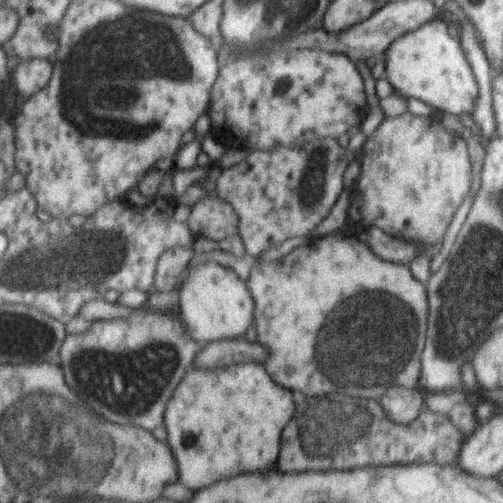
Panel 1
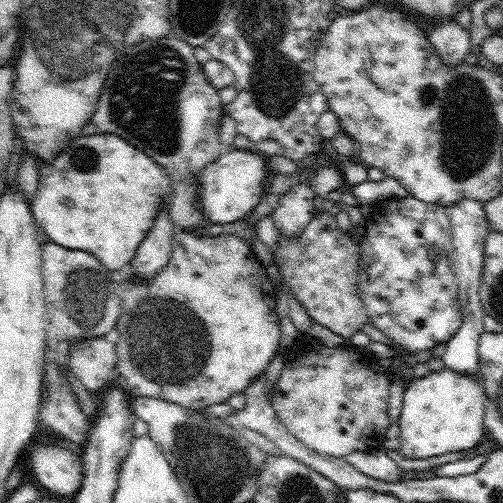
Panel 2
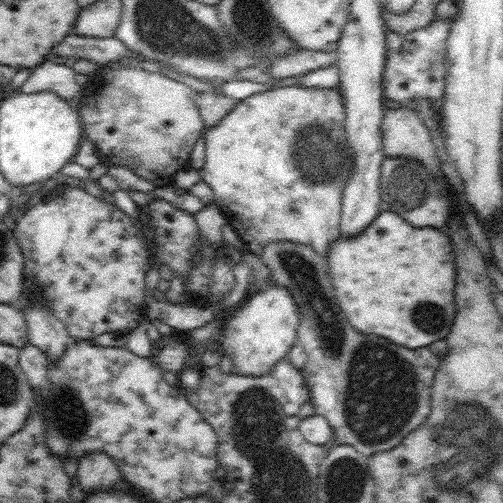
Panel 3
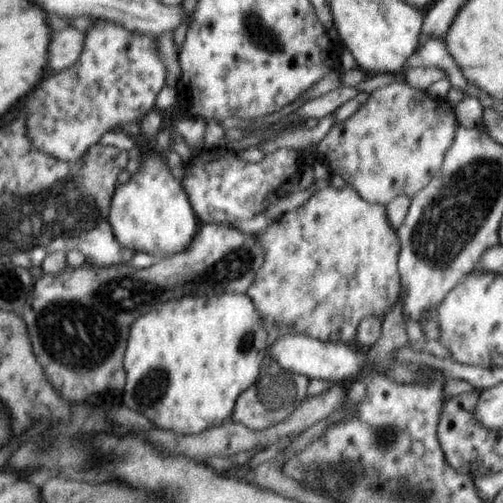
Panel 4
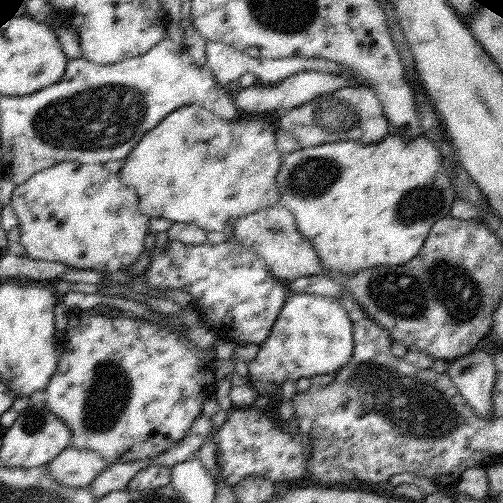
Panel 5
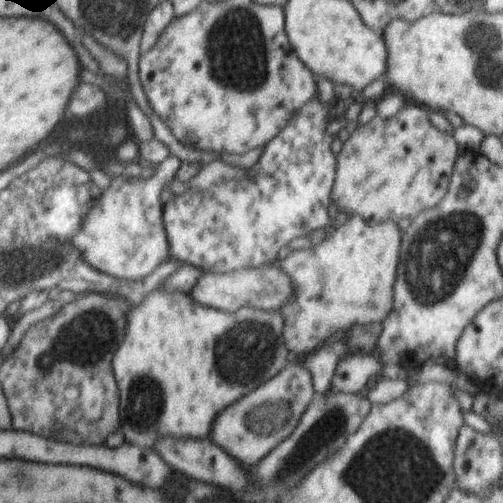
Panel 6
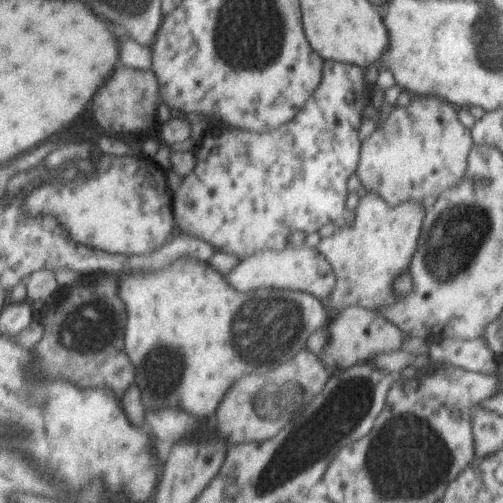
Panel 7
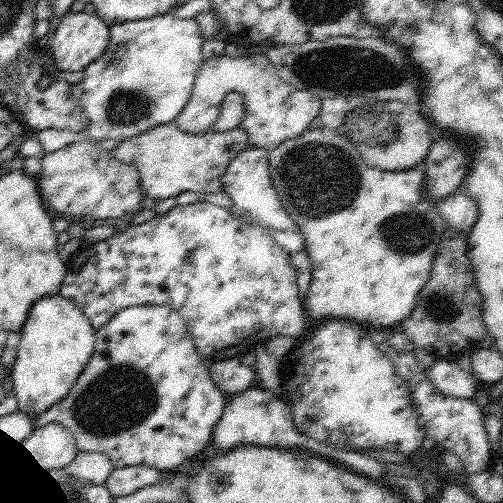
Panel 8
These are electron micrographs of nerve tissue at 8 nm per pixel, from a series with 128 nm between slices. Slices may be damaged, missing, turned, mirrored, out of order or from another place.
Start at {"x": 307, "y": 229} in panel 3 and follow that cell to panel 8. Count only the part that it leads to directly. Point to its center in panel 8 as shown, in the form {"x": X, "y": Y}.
{"x": 170, "y": 162}

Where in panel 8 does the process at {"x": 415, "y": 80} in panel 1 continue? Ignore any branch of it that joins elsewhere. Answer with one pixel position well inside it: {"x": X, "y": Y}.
{"x": 56, "y": 340}

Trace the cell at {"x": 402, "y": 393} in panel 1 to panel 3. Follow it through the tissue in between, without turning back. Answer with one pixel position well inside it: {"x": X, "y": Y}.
{"x": 405, "y": 132}

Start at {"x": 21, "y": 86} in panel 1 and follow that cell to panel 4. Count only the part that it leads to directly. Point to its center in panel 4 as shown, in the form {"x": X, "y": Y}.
{"x": 70, "y": 43}

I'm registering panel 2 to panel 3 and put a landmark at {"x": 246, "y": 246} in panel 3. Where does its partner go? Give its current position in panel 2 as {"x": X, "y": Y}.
{"x": 256, "y": 258}

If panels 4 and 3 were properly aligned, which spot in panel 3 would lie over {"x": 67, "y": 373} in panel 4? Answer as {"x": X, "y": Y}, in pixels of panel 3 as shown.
{"x": 421, "y": 404}

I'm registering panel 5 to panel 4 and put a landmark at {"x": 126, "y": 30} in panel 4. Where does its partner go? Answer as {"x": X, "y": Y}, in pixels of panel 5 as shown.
{"x": 204, "y": 479}

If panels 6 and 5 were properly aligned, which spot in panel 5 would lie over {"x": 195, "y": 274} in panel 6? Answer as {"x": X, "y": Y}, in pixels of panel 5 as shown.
{"x": 287, "y": 274}

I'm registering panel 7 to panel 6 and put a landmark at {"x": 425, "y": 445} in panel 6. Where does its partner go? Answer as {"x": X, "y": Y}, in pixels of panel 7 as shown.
{"x": 438, "y": 433}

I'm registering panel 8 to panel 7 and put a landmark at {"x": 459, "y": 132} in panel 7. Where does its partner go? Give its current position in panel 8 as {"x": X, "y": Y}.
{"x": 52, "y": 169}

